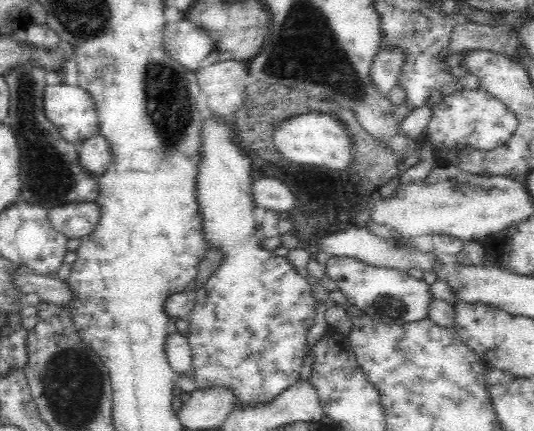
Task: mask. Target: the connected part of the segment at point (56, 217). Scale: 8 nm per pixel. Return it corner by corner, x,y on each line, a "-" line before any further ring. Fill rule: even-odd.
95,201
69,203
48,211
48,220
55,231
68,239
81,239
89,235
98,224
101,208

